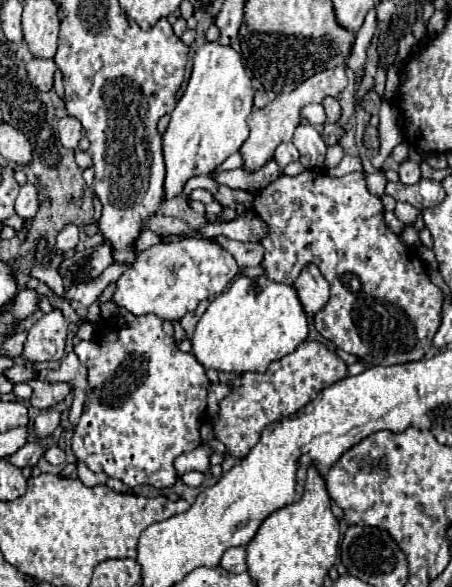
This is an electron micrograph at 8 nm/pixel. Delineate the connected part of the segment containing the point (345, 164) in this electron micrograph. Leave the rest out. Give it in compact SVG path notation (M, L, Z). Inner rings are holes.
M346 155L346 157L340 161L338 167L334 167L332 171L328 171L328 175L330 175L330 177L342 177L342 175L348 175L348 173L354 173L354 171L364 171L364 169L362 169L362 163L360 163L360 159Z

